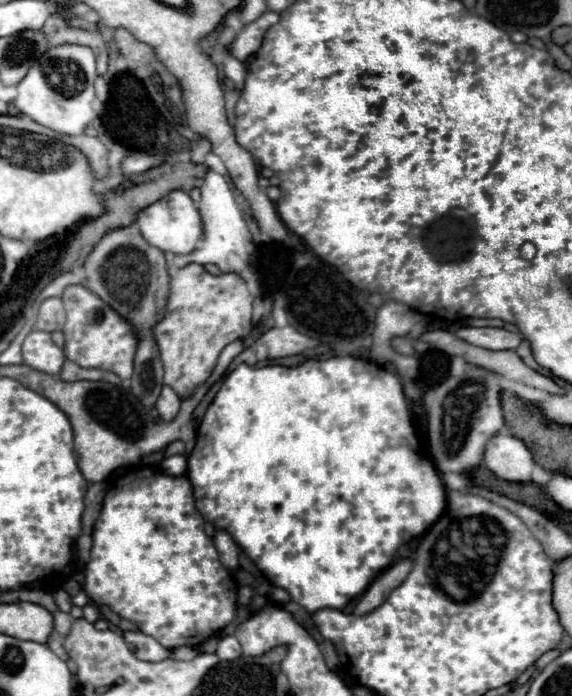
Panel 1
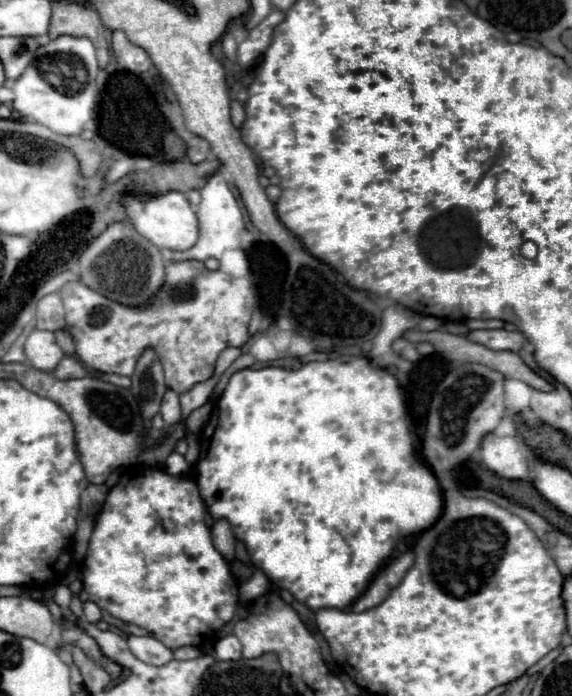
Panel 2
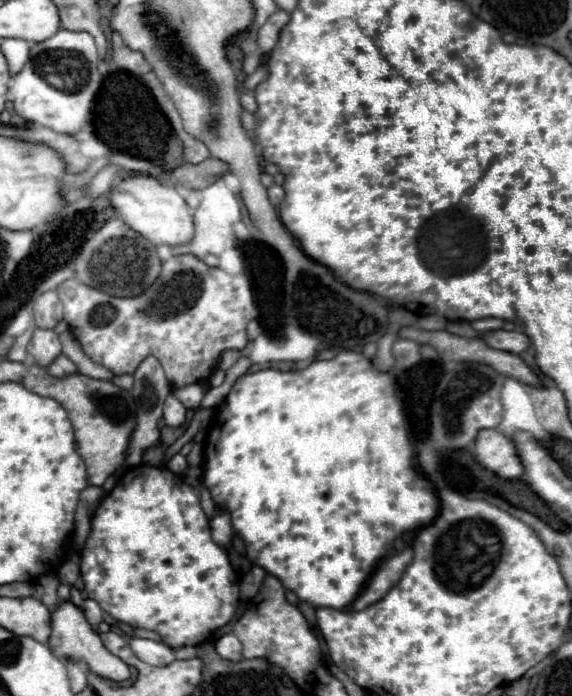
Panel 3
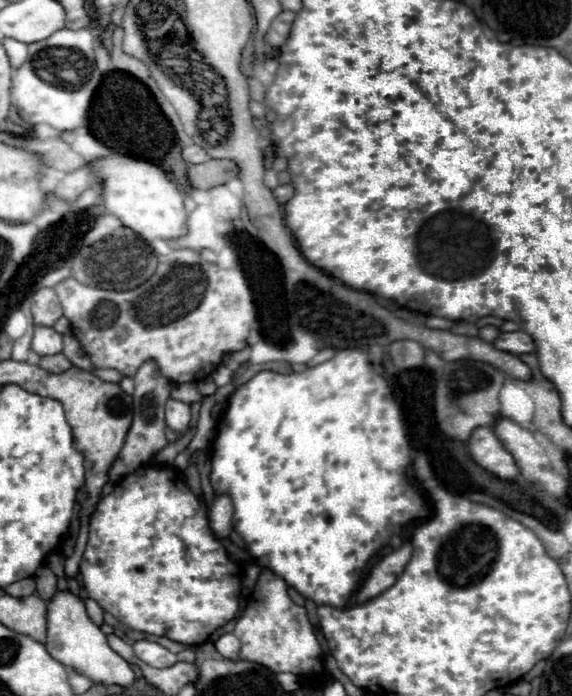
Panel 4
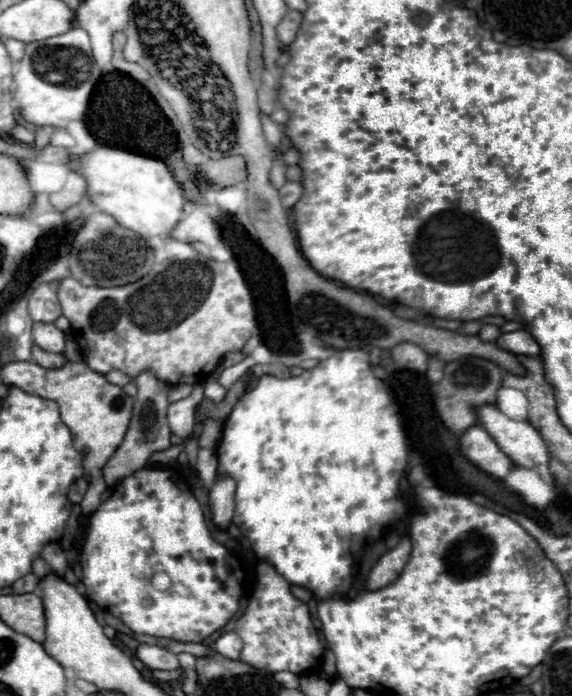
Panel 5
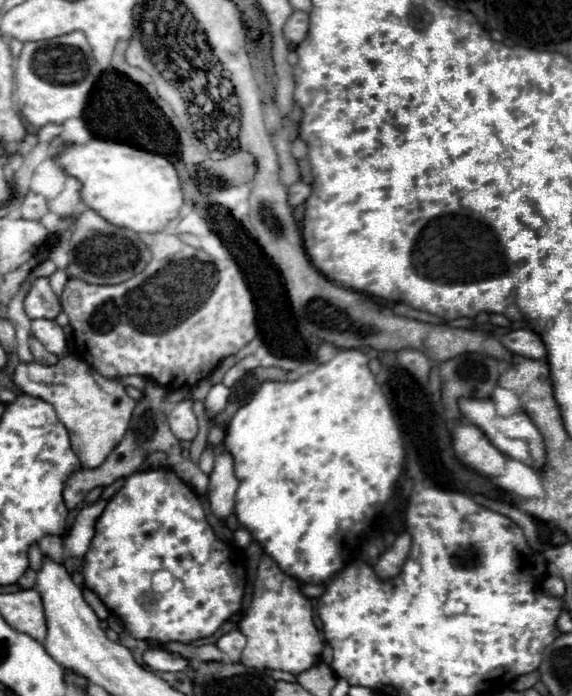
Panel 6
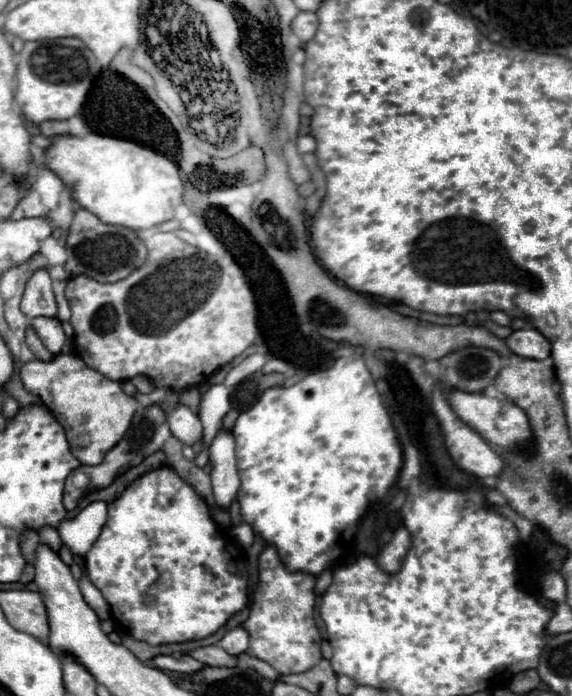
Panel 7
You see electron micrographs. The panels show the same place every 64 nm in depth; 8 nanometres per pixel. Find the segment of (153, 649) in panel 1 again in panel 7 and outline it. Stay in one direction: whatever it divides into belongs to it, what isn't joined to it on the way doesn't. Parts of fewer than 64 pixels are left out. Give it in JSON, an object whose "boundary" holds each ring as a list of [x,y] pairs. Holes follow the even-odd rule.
{"boundary":[[[182,654],[182,656],[156,656],[154,666],[158,666],[160,670],[172,670],[172,672],[182,672],[182,674],[192,674],[204,668],[202,662],[198,662],[196,658],[192,658],[190,654]]]}

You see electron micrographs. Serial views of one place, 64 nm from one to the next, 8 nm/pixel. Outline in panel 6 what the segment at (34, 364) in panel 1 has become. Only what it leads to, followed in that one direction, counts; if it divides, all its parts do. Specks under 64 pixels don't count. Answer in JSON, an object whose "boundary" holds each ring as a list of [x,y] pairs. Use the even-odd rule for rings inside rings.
{"boundary":[[[32,320],[32,336],[36,336],[44,348],[56,356],[62,356],[66,352],[64,332],[54,320]]]}

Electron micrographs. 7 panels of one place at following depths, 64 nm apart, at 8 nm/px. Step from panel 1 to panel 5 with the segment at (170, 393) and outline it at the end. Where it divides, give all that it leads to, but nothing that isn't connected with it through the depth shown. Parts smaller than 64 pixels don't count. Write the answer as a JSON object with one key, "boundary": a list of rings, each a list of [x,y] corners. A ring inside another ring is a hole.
{"boundary":[[[196,384],[188,398],[168,406],[168,424],[176,436],[188,438],[194,432],[194,424],[196,424],[194,408],[202,400],[204,400],[204,384]]]}

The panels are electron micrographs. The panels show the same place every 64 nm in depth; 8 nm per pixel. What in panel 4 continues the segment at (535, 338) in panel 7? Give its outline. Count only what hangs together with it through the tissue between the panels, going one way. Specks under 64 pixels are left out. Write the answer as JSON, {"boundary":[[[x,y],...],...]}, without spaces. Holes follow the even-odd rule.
{"boundary":[[[518,330],[518,332],[502,332],[492,344],[496,348],[504,350],[504,352],[512,352],[512,354],[518,354],[518,356],[536,350],[534,340],[522,330]]]}

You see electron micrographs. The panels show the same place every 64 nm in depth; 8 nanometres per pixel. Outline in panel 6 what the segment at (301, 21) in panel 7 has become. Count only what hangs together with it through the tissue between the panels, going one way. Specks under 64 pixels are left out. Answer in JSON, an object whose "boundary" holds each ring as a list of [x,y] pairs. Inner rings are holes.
{"boundary":[[[294,12],[288,18],[288,24],[284,26],[284,36],[294,44],[306,40],[308,32],[310,32],[310,16],[306,12]]]}

